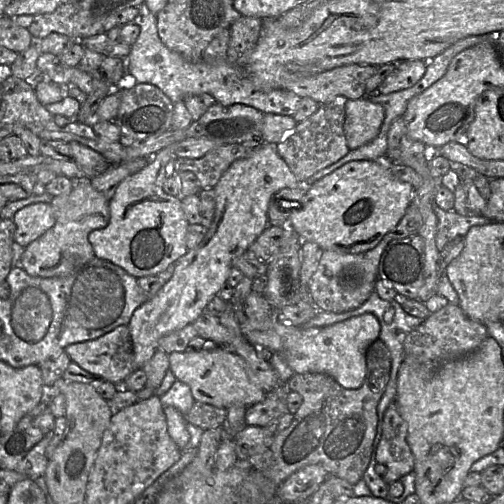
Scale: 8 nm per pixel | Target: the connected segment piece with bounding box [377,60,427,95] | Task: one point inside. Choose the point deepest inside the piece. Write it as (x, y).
(407, 73)

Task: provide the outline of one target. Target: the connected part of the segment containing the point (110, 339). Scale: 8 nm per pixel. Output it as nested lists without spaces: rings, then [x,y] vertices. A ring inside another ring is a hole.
[[[128,325],[85,342],[73,343],[64,352],[84,370],[113,384],[121,384],[136,369]]]

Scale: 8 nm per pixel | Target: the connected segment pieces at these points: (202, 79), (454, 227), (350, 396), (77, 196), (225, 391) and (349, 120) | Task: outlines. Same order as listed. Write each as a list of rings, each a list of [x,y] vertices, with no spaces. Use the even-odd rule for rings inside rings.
[[[145,2],[139,6],[139,14],[132,22],[140,27],[140,33],[125,58],[126,73],[132,75],[137,84],[148,83],[158,87],[173,104],[184,100],[188,95],[209,94],[222,106],[245,104],[264,114],[293,116],[298,110],[300,96],[284,89],[259,90],[244,69],[233,66],[227,60],[213,64],[204,61],[190,63],[180,54],[170,50],[158,35],[157,16],[149,10]]]
[[[433,203],[433,210],[438,219],[437,230],[444,231],[448,241],[453,240],[457,236],[465,237],[469,229],[473,226],[485,225],[493,220],[483,217],[481,214],[471,214],[466,216],[459,215],[453,209],[443,210]]]
[[[377,339],[366,351],[366,374],[361,387],[346,389],[332,377],[319,373],[294,374],[287,382],[291,391],[302,397],[302,402],[289,427],[274,434],[270,450],[273,453],[271,466],[261,471],[275,485],[280,485],[291,474],[308,465],[322,466],[330,476],[335,476],[355,485],[362,479],[370,462],[378,416],[377,406],[390,377],[391,356],[384,342]]]
[[[90,179],[72,181],[73,188],[68,194],[56,196],[49,202],[56,218],[54,226],[24,249],[21,268],[30,276],[65,277],[95,257],[88,235],[109,223],[109,201],[91,186]]]
[[[226,347],[213,350],[172,352],[168,354],[169,369],[187,384],[195,401],[228,409],[233,405],[249,407],[262,402],[266,393],[254,382],[254,377],[244,360]]]
[[[368,97],[347,100],[345,105],[344,134],[349,149],[356,149],[372,141],[379,133],[385,110]]]

